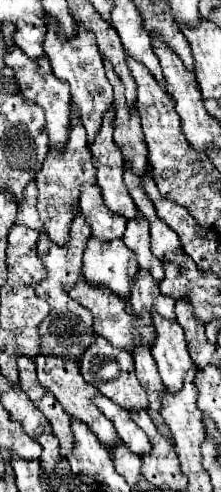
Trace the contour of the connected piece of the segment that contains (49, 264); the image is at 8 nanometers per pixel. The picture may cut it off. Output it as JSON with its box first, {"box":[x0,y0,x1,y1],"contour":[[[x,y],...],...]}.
{"box":[37,215,97,361],"contour":[[[77,215],[71,223],[69,245],[59,247],[53,241],[49,241],[47,235],[41,235],[37,241],[37,253],[47,271],[45,279],[41,279],[37,283],[37,297],[45,299],[51,307],[49,317],[45,317],[45,321],[41,321],[41,325],[39,325],[39,337],[41,337],[39,355],[55,355],[55,357],[67,357],[69,361],[79,361],[83,357],[85,349],[89,349],[89,345],[93,345],[93,337],[97,337],[93,331],[93,315],[89,313],[89,309],[85,309],[83,305],[73,301],[65,289],[65,287],[77,285],[77,281],[83,275],[81,261],[83,261],[83,251],[85,251],[89,237],[91,237],[89,225],[83,221],[81,215]]]}

